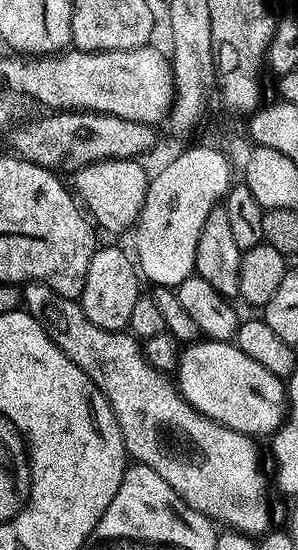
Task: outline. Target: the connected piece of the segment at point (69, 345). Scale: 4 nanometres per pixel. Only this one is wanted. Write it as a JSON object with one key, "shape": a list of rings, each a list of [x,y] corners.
{"shape":[[[46,283],[24,284],[23,307],[28,311],[39,325],[91,377],[93,384],[103,392],[115,417],[119,421],[119,429],[123,433],[125,449],[130,460],[147,465],[183,497],[191,509],[209,516],[218,524],[228,524],[232,530],[242,533],[261,533],[270,526],[269,509],[266,503],[260,499],[263,491],[263,479],[261,477],[261,463],[257,460],[257,447],[250,436],[232,431],[230,427],[223,427],[218,423],[200,415],[184,398],[177,389],[177,384],[166,372],[155,371],[144,359],[138,340],[132,334],[125,331],[108,331],[99,329],[83,313],[80,302],[76,299],[68,299],[55,289],[51,289]]]}

